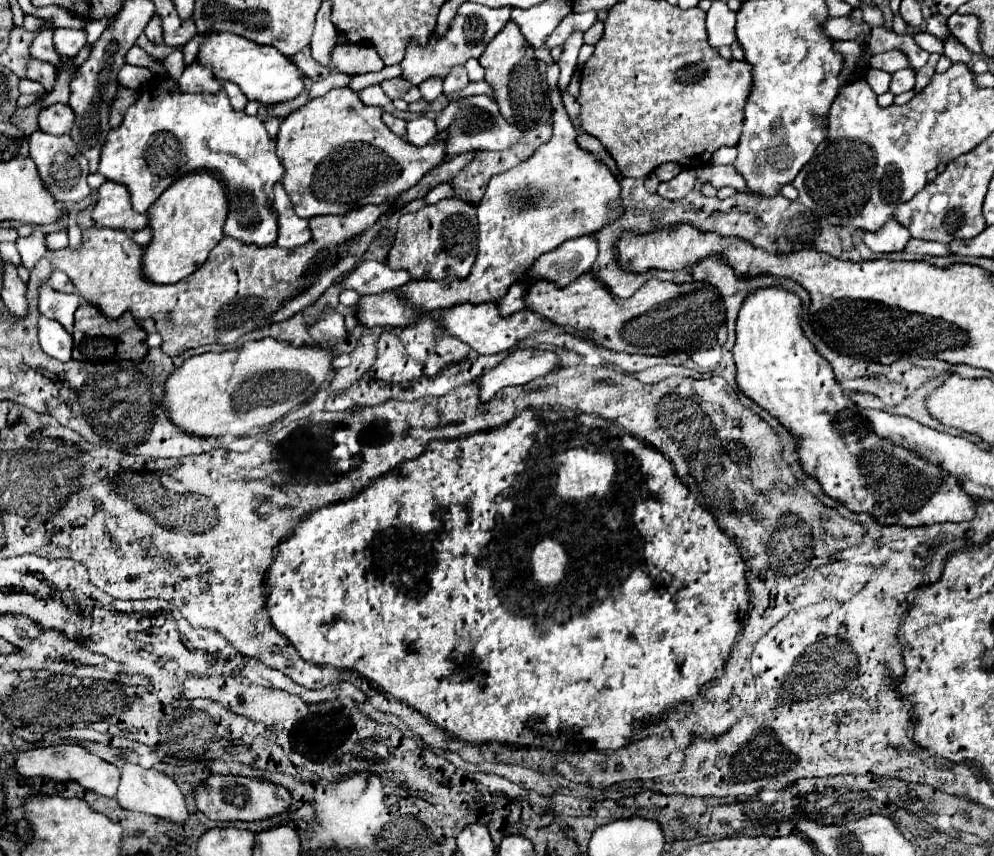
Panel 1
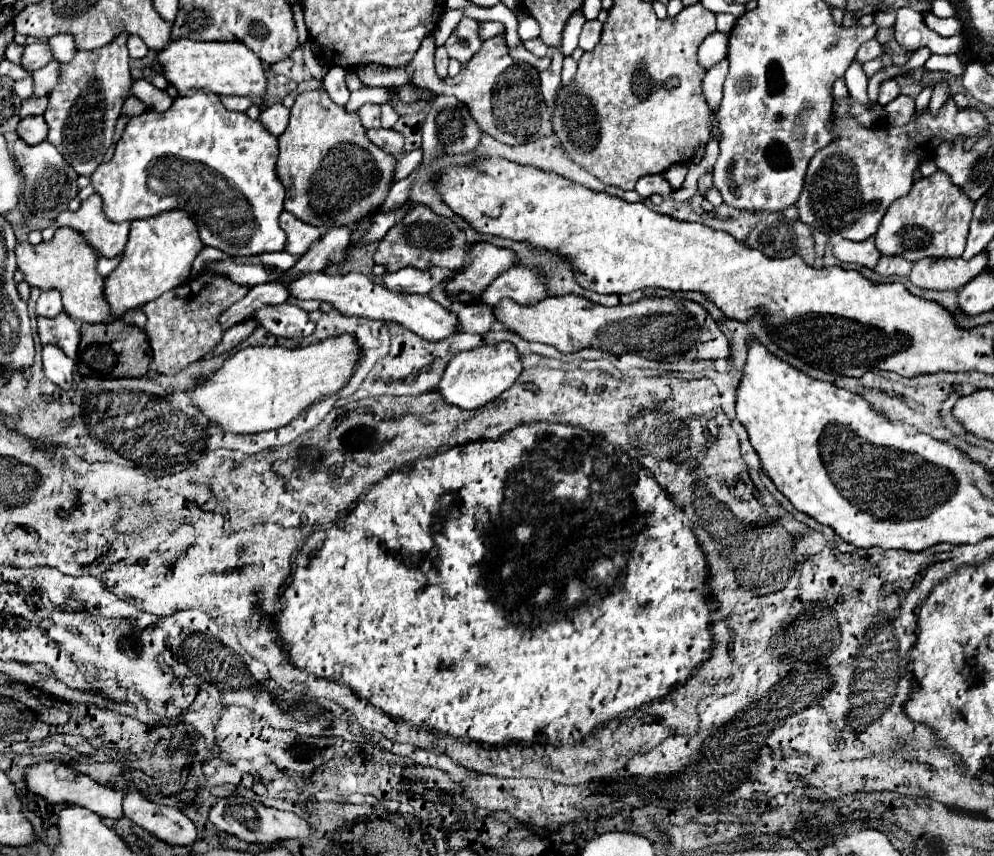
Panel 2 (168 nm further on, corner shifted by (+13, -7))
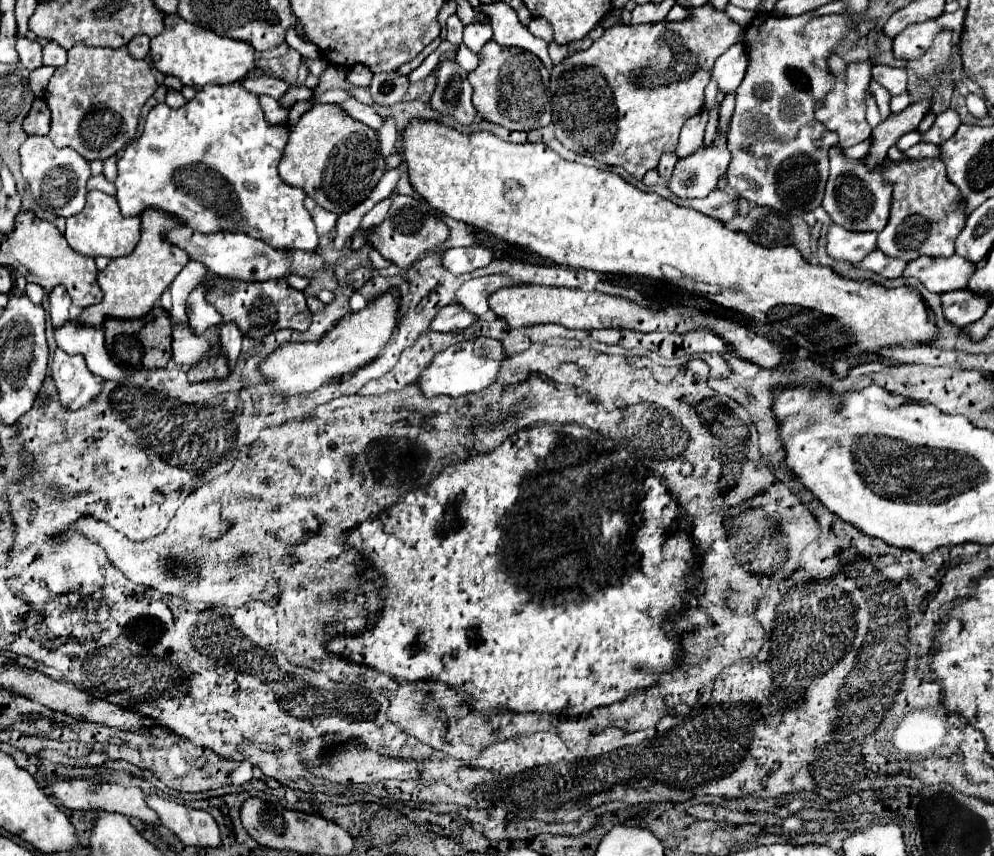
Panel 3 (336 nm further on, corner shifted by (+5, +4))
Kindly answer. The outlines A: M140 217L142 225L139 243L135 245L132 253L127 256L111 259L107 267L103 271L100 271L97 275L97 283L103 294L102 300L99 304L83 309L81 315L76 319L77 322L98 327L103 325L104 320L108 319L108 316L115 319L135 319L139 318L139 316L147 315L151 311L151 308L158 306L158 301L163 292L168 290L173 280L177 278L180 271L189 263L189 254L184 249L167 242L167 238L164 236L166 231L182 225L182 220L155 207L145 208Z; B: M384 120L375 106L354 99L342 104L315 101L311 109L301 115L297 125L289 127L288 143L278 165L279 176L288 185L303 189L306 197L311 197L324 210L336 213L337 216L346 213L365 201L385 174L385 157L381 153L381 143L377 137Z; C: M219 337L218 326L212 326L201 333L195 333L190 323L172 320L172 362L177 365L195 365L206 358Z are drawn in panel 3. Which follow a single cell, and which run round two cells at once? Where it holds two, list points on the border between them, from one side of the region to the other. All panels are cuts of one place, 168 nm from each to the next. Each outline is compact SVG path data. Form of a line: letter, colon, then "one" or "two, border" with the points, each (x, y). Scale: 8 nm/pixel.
A: one
B: two, border (340, 104), (355, 119), (364, 122), (376, 132)
C: one

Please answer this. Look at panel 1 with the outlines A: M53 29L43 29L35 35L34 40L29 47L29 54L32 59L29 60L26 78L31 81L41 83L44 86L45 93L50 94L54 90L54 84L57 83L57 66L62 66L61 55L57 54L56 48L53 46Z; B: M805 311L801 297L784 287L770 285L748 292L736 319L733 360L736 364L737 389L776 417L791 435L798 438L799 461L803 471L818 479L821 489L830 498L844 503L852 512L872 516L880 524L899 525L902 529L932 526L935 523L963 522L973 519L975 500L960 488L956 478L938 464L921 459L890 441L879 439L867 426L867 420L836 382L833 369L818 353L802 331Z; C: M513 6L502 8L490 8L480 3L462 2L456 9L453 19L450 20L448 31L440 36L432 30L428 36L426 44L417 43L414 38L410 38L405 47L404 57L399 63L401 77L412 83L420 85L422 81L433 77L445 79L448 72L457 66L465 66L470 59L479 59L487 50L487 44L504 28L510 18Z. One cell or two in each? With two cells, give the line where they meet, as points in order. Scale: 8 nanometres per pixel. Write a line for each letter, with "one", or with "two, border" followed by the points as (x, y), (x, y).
A: two, border (32, 58), (50, 62), (56, 68)
B: one
C: one

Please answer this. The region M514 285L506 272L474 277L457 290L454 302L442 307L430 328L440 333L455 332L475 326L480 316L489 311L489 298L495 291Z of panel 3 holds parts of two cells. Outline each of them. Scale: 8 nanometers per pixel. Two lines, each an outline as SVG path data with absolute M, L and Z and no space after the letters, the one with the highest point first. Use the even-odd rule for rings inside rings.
M506 272L474 277L457 290L454 302L459 302L467 311L482 316L489 311L489 298L495 291L514 285L514 280Z
M452 302L447 307L442 307L433 319L430 328L440 333L455 332L475 326L475 323L480 321L479 317L467 311L459 302Z

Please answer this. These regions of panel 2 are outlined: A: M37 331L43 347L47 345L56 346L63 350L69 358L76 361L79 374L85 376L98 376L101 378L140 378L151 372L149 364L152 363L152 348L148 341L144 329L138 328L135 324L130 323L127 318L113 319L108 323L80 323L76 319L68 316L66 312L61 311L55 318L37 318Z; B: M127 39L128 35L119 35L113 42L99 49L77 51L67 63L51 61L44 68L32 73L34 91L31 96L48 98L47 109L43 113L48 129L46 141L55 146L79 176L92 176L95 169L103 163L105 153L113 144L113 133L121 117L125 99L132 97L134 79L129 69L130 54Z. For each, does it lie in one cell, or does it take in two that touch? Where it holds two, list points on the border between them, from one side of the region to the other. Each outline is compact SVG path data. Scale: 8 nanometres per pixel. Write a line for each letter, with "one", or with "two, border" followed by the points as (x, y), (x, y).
A: two, border (82, 323), (79, 342), (75, 360)
B: two, border (60, 63), (56, 82), (46, 97)

